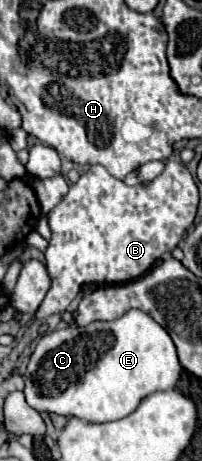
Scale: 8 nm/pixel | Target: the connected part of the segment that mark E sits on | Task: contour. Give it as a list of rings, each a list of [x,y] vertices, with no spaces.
[[[128,310],[124,316],[116,320],[96,320],[92,330],[104,330],[104,334],[112,334],[112,346],[108,346],[108,354],[100,354],[64,394],[56,394],[56,398],[44,398],[44,394],[36,394],[36,386],[28,382],[24,386],[26,402],[46,414],[60,416],[76,416],[86,422],[112,422],[126,418],[136,410],[142,398],[158,390],[172,390],[180,378],[182,366],[176,356],[176,348],[168,332],[156,324],[142,310]]]

